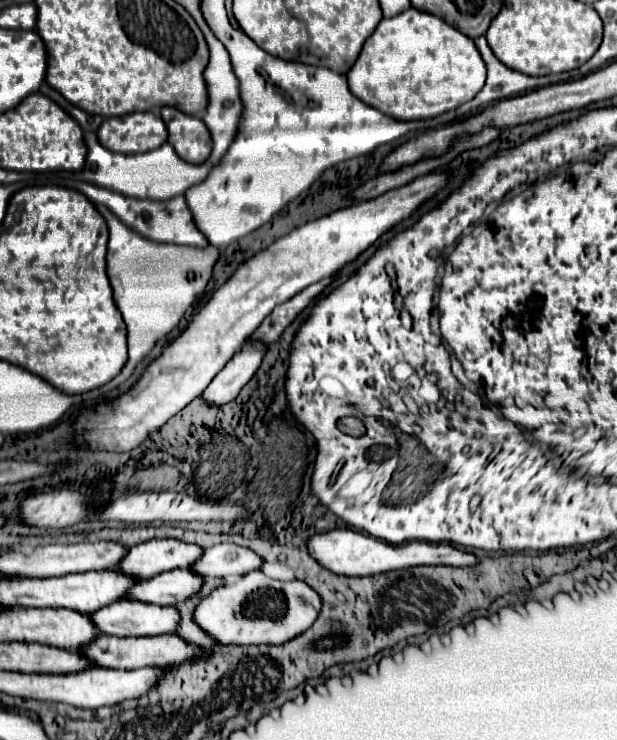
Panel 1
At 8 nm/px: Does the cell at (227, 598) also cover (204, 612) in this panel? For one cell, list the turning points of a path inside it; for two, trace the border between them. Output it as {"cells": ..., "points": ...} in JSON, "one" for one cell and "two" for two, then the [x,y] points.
{"cells":"one","points":[[216,608]]}

